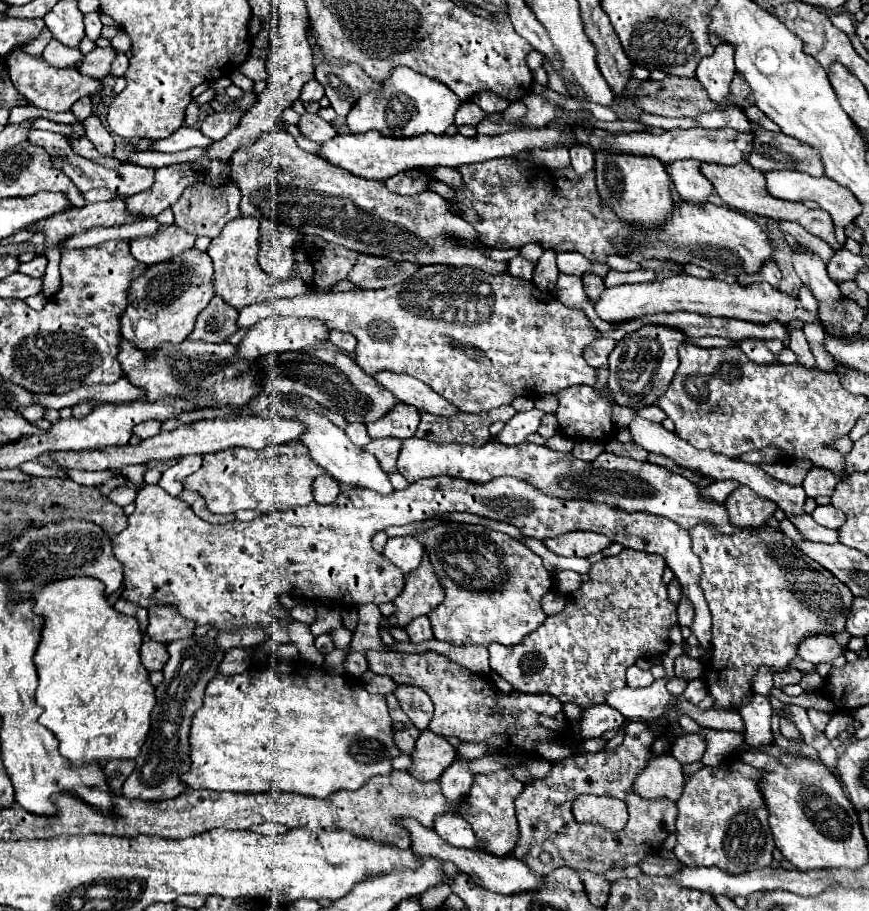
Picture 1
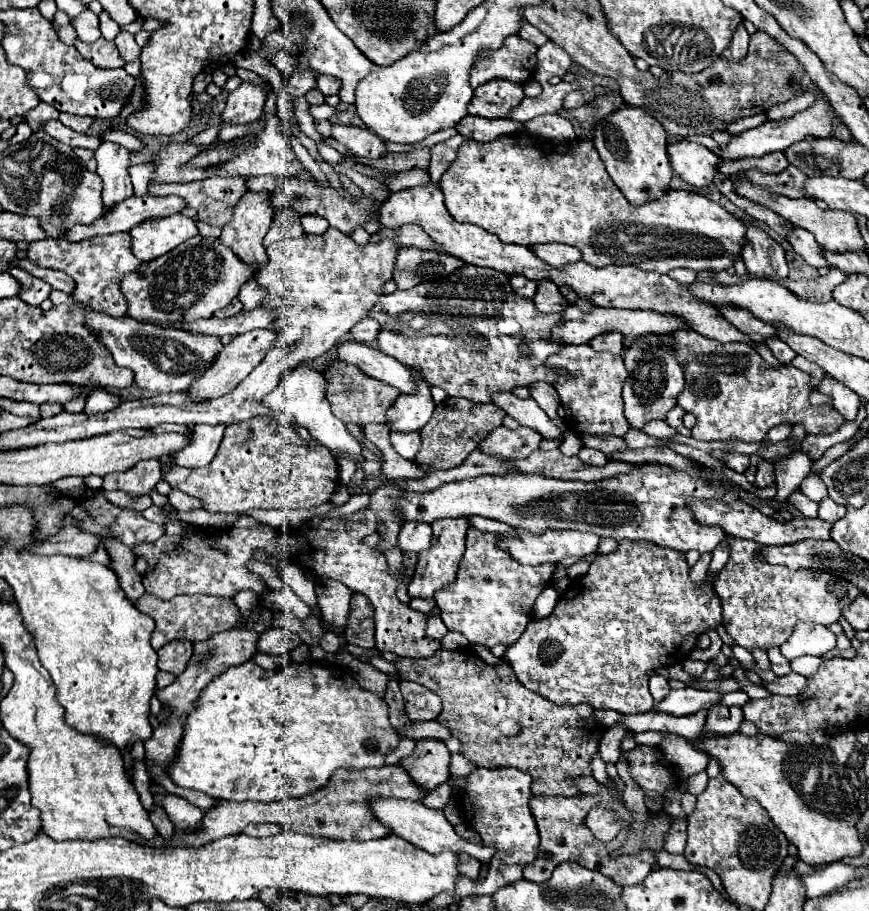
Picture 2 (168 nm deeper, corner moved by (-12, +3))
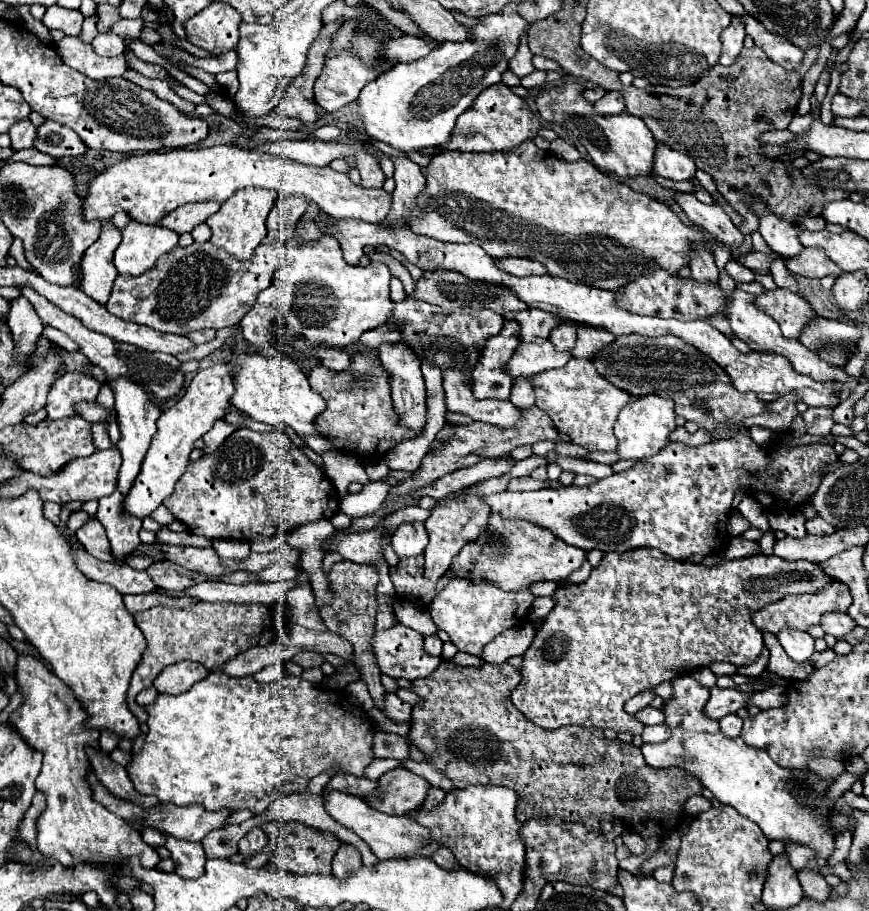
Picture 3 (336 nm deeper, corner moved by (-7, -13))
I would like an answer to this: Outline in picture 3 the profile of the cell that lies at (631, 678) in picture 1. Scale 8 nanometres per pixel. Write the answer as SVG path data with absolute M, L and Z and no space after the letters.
M646 706L644 710L638 712L638 720L642 720L644 724L652 726L652 724L662 724L664 722L664 712L660 708L654 708L654 706Z

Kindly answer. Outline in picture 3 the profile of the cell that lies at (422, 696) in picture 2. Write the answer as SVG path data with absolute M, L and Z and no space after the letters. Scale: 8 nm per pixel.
M388 694L386 696L386 708L384 708L384 714L394 720L396 724L406 724L410 722L412 718L412 706L402 702L396 694Z

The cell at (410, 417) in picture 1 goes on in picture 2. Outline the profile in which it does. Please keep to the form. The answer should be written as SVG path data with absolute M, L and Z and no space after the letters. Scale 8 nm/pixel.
M411 372L415 380L419 380L419 388L411 392L411 396L399 396L395 404L387 410L387 426L389 430L399 432L415 432L421 430L435 410L435 402L429 392L429 384L421 380L419 372Z

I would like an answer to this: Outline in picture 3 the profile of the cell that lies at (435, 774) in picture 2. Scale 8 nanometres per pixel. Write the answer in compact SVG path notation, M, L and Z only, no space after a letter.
M398 766L396 770L386 772L380 780L380 800L370 798L368 804L384 814L390 816L406 816L414 810L418 810L430 790L430 784L426 778L410 772L404 766Z

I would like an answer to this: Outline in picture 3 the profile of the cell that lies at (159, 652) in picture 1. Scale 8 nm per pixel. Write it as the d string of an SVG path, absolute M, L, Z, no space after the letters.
M182 660L178 664L170 664L164 668L162 674L154 680L154 688L160 694L182 694L192 688L192 684L204 680L208 670L202 664L194 664L190 660Z

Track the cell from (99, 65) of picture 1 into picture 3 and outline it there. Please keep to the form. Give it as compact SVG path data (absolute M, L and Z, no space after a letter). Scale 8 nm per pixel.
M66 36L56 44L56 52L64 64L72 66L74 70L82 72L92 80L106 80L106 78L120 78L126 72L124 56L118 58L104 58L94 52L90 44L84 44L76 36Z

